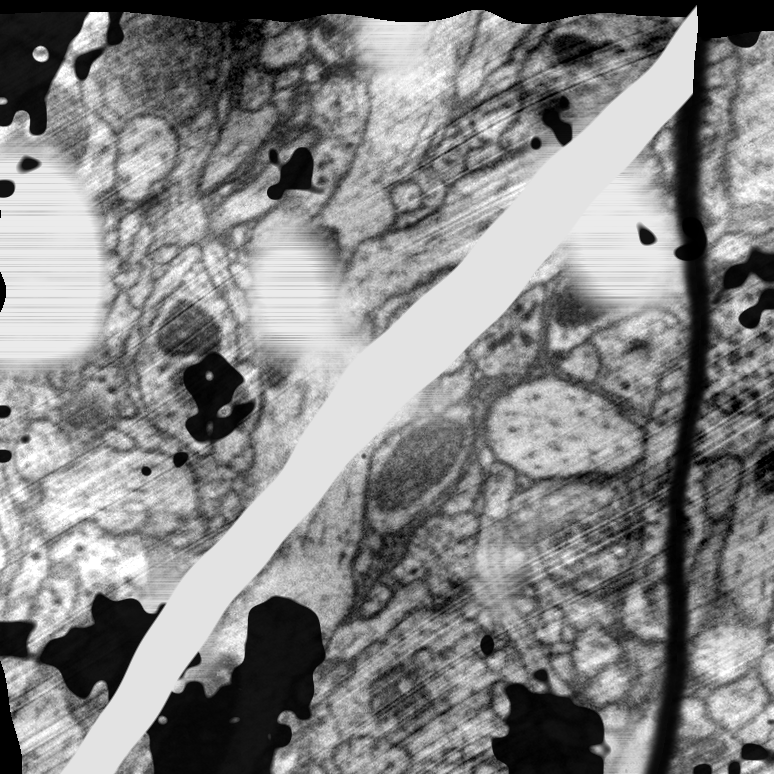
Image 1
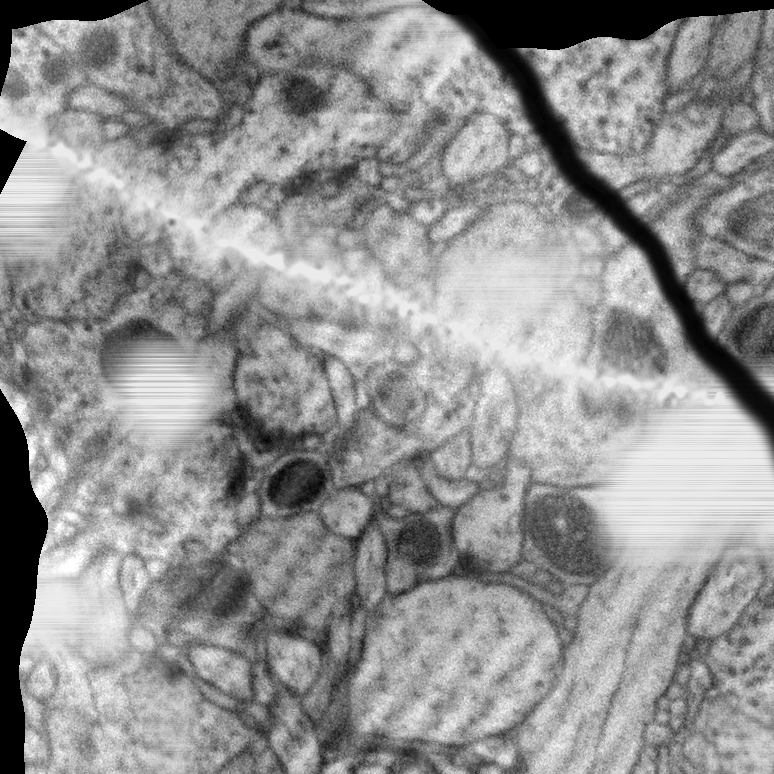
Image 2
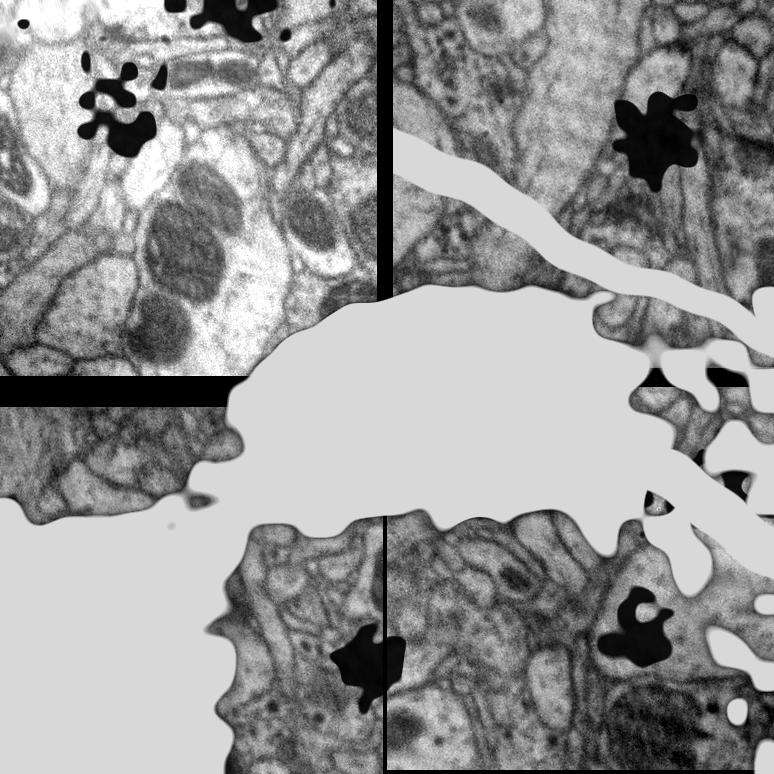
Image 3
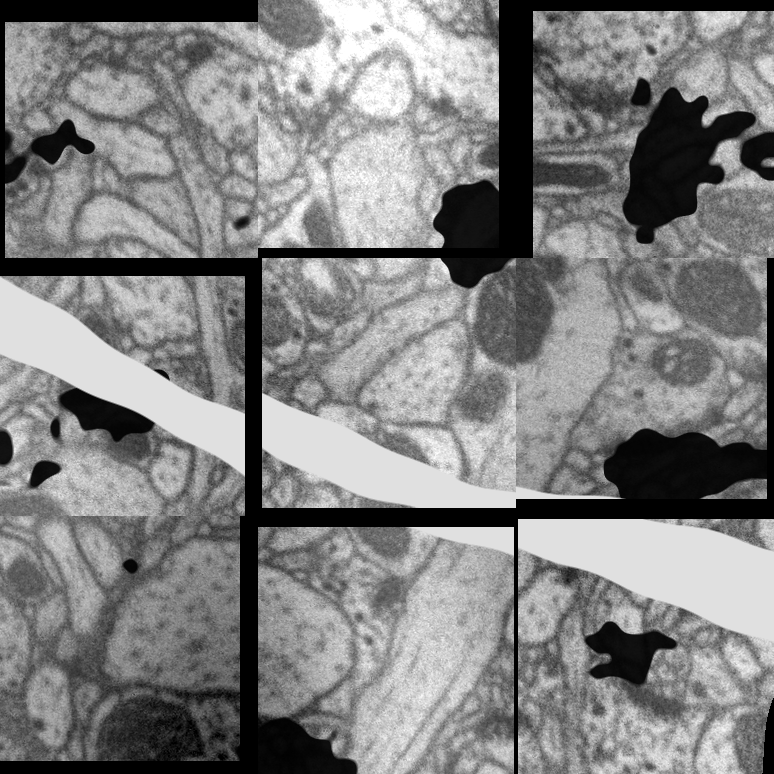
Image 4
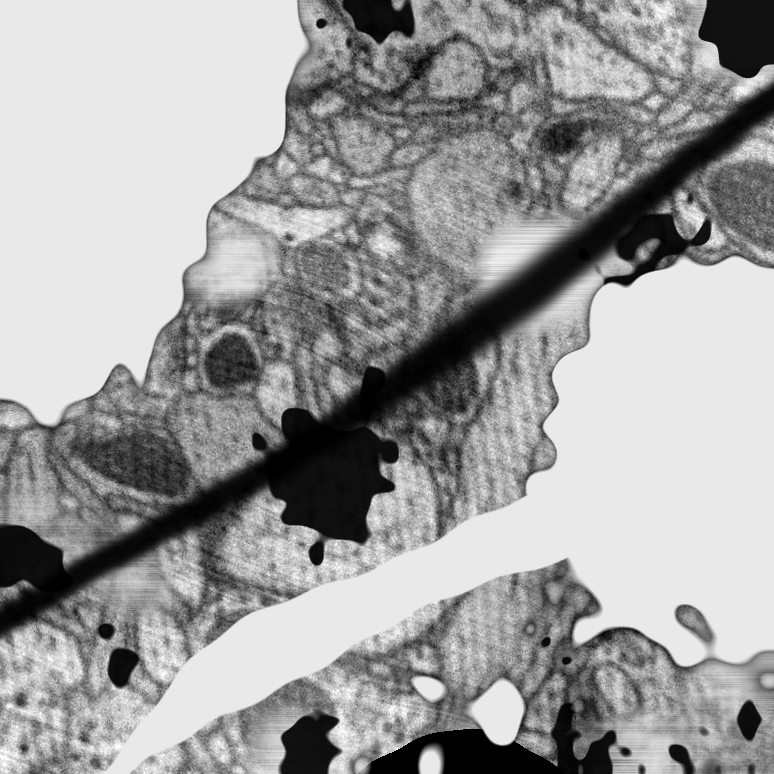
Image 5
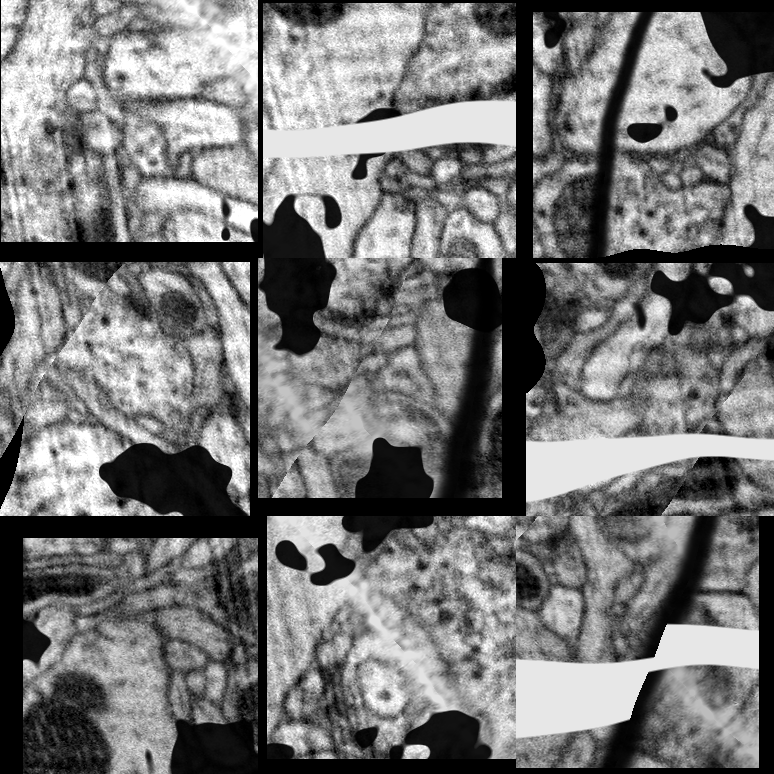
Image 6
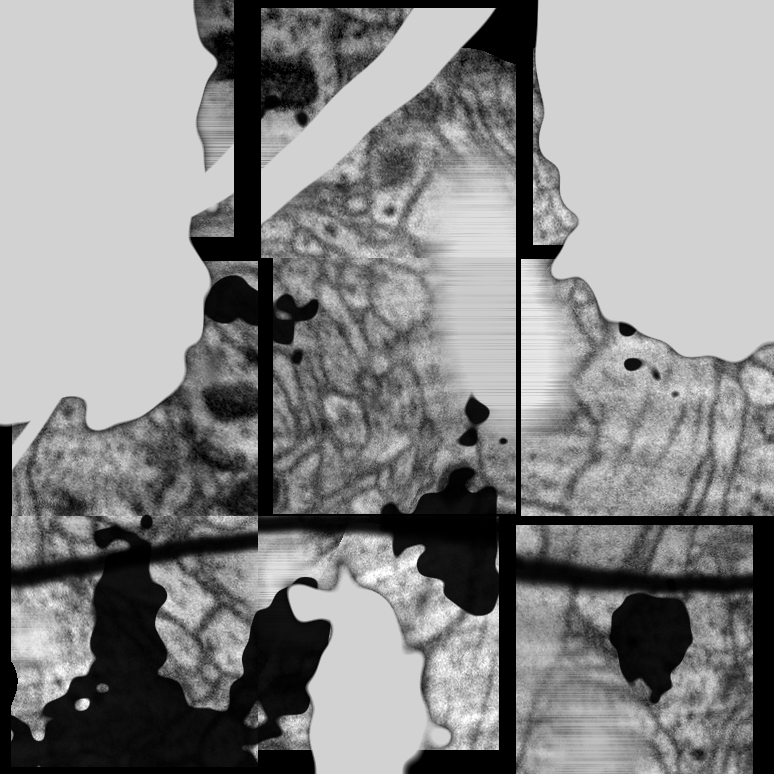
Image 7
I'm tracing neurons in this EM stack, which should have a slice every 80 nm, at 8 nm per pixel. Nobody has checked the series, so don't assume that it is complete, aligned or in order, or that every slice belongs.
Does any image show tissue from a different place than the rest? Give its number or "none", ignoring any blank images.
1

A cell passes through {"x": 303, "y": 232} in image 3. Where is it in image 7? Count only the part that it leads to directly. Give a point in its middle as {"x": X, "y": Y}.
{"x": 761, "y": 387}

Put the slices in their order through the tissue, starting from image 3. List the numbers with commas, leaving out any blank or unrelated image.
3, 4, 6, 5, 2, 7

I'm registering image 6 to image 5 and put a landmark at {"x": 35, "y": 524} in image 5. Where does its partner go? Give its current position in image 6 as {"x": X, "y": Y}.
{"x": 41, "y": 333}

